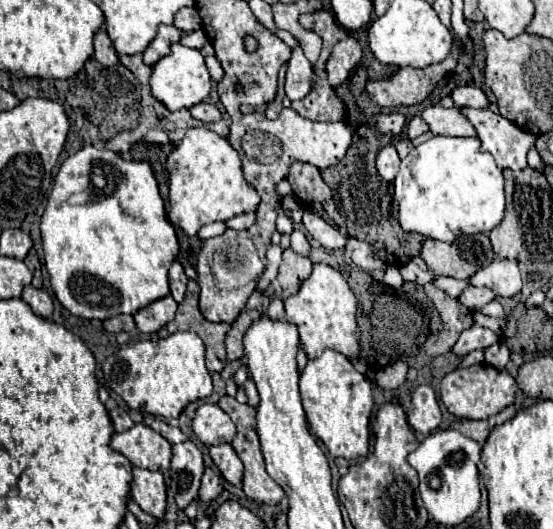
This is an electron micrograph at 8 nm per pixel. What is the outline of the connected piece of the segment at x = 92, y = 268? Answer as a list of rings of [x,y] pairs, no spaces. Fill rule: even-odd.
[[[85,146],[69,156],[57,172],[41,218],[41,236],[51,288],[57,300],[75,316],[107,320],[119,314],[135,314],[169,294],[167,272],[179,252],[179,242],[175,228],[165,214],[157,180],[147,162],[127,162],[119,154],[99,146]],[[75,196],[83,196],[83,204],[73,204]]]

